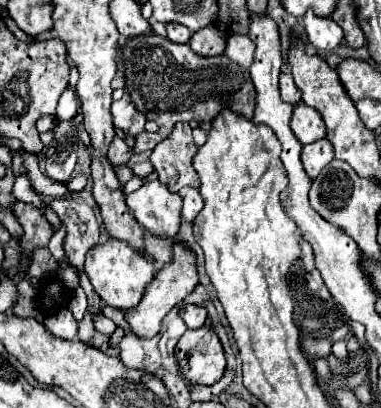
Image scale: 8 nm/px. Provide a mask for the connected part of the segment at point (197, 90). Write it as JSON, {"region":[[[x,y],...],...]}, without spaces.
{"region":[[[155,32],[127,38],[119,50],[131,102],[147,116],[147,120],[155,120],[159,126],[155,134],[137,138],[137,148],[153,148],[171,134],[177,122],[211,122],[221,112],[221,108],[227,106],[249,120],[253,118],[255,88],[249,78],[249,70],[239,68],[229,58],[197,56],[187,44],[173,44],[167,38],[155,36]]]}

